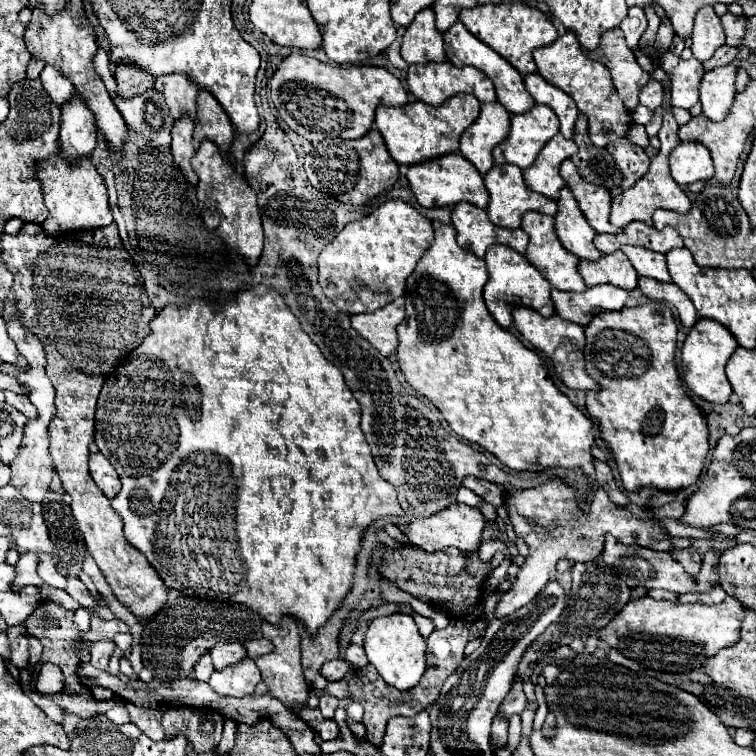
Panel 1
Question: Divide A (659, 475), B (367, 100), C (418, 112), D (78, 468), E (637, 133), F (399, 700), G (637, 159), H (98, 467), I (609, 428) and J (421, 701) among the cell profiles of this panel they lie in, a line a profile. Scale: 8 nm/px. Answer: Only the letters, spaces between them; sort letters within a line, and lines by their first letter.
A I
B
C
D
E
F J
G
H

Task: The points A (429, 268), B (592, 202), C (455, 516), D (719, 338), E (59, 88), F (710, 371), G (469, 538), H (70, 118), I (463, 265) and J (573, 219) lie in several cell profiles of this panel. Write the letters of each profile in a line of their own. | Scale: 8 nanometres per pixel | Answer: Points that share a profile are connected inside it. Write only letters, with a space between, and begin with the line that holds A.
A I
B
C G
D F
E
H
J

